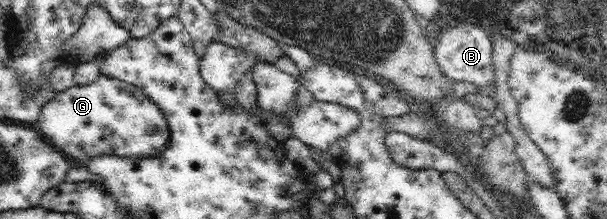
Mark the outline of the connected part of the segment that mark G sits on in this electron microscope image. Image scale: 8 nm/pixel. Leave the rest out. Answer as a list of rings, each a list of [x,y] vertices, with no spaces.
[[[102,74],[95,82],[82,85],[75,83],[66,89],[52,94],[53,97],[42,107],[38,118],[39,128],[45,134],[45,139],[63,152],[65,157],[81,161],[97,155],[113,154],[138,159],[157,156],[165,148],[170,132],[168,122],[141,87]]]

